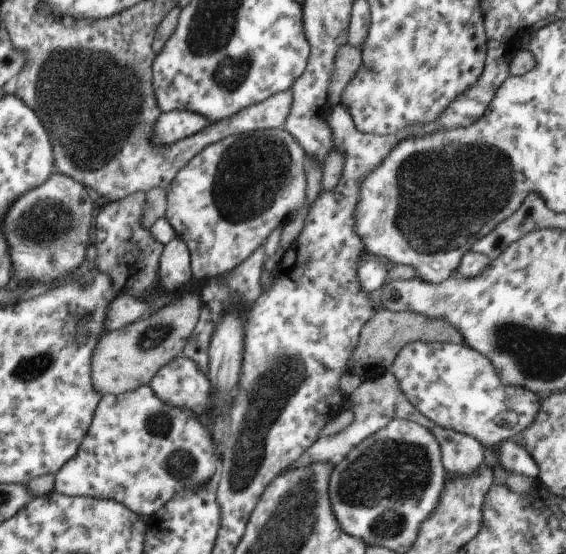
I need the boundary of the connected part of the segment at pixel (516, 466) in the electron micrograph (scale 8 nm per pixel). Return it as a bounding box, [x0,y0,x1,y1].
[492,439,539,479]

